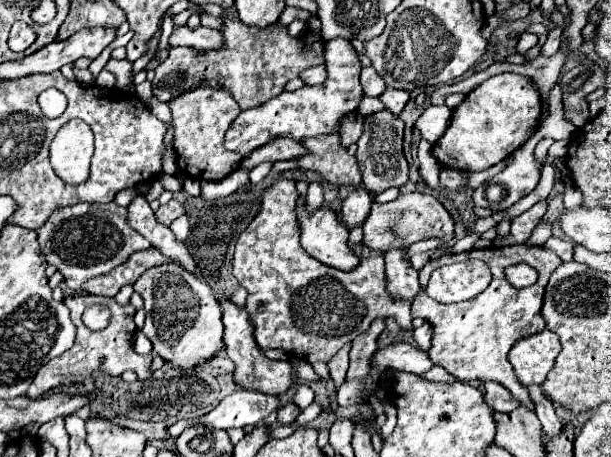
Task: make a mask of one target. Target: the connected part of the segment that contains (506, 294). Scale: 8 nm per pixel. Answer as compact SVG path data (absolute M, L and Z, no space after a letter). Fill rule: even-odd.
M510 245L510 247L488 247L488 249L474 249L466 253L456 253L456 255L446 255L436 261L428 261L422 271L420 271L420 285L424 287L426 281L430 279L430 273L446 263L456 263L462 259L482 259L490 271L492 271L492 283L488 285L486 291L482 291L474 301L468 303L450 303L450 305L440 305L430 297L416 297L412 303L412 317L422 317L432 325L432 347L428 349L430 359L444 367L448 373L452 373L460 381L496 381L504 385L518 401L522 407L534 411L534 401L530 401L530 393L526 393L526 387L522 387L514 375L512 363L508 361L508 351L512 345L524 337L530 337L534 333L540 333L546 329L546 321L540 313L542 307L542 297L546 283L554 269L562 263L562 259L548 251L546 247L532 247L532 245ZM514 263L526 263L532 269L538 271L538 281L532 287L522 287L516 289L508 279L506 279L506 267Z

